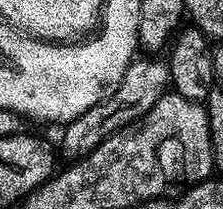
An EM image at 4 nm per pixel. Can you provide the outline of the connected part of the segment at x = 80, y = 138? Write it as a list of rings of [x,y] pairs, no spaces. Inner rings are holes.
[[[137,57],[130,63],[125,80],[102,103],[97,103],[87,113],[72,119],[64,128],[65,136],[61,139],[61,147],[76,161],[90,155],[107,137],[111,137],[122,127],[136,124],[166,94],[170,86],[169,69],[164,62],[156,63],[153,57]],[[145,58],[145,59],[141,59]]]

